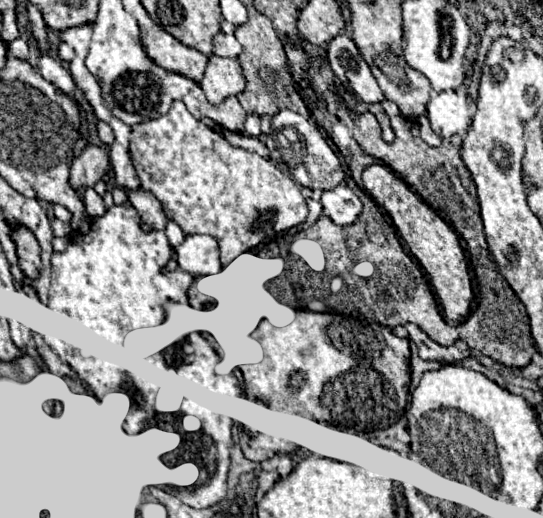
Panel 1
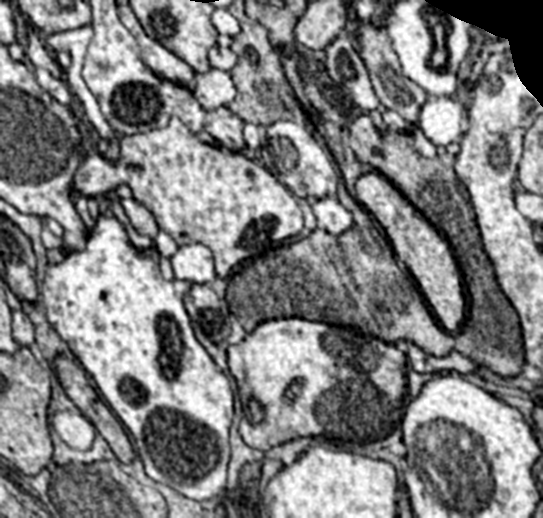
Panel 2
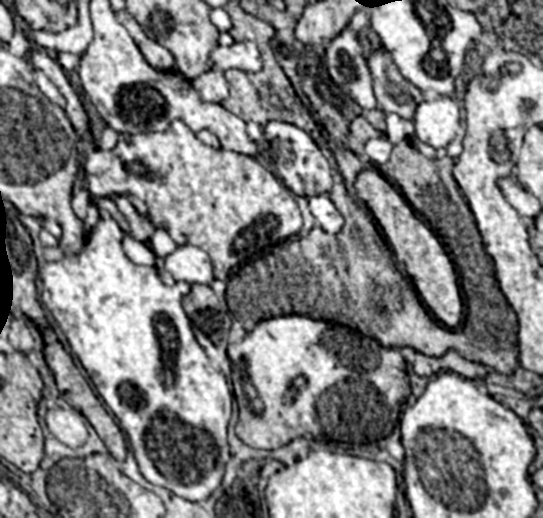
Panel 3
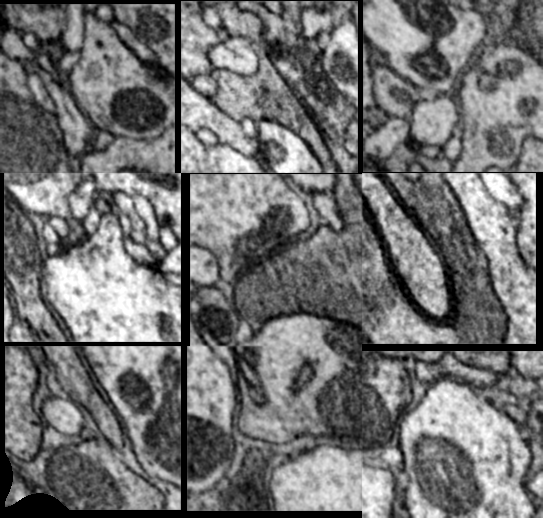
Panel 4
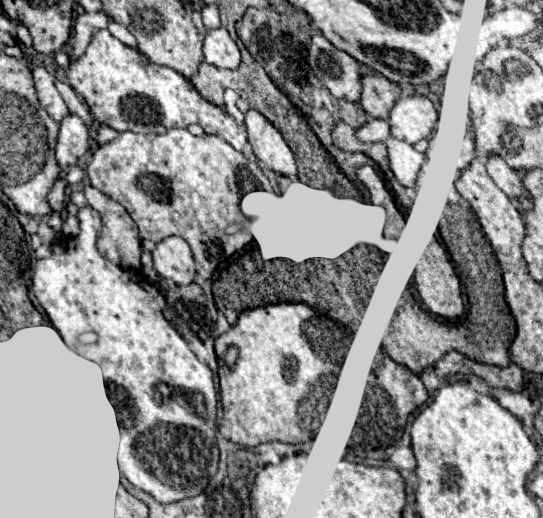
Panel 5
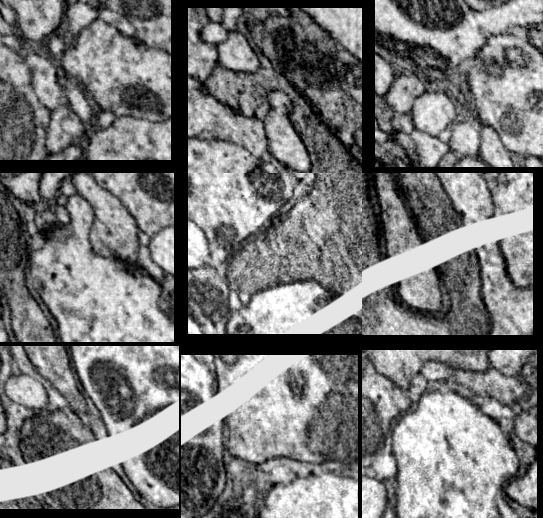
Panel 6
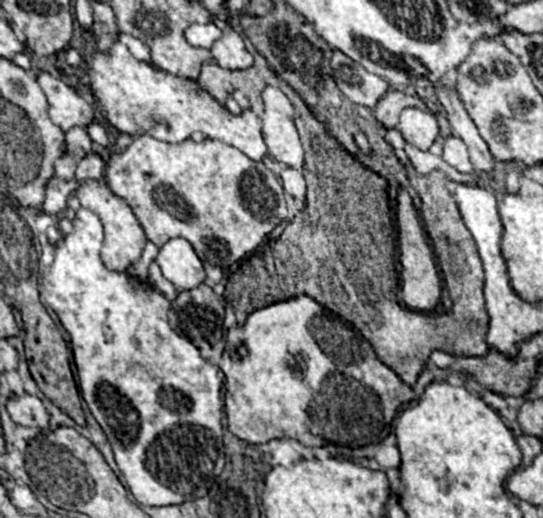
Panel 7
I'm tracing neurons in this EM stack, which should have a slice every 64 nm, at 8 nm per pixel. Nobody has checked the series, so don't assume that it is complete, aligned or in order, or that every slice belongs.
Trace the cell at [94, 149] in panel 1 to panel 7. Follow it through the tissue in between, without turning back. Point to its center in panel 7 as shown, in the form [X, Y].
[226, 205]

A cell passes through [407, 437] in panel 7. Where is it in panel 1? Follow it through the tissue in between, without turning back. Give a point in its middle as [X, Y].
[476, 450]

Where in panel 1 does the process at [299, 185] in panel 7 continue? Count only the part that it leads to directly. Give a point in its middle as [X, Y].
[341, 206]

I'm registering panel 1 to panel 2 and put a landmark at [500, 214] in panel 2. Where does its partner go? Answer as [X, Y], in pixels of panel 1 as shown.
[503, 206]

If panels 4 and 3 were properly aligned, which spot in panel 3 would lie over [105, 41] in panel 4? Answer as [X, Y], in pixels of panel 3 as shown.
[111, 38]

